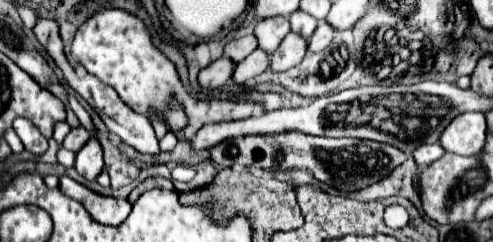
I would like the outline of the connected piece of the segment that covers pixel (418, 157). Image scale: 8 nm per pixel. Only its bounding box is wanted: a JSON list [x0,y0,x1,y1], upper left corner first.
[411,140,445,168]

